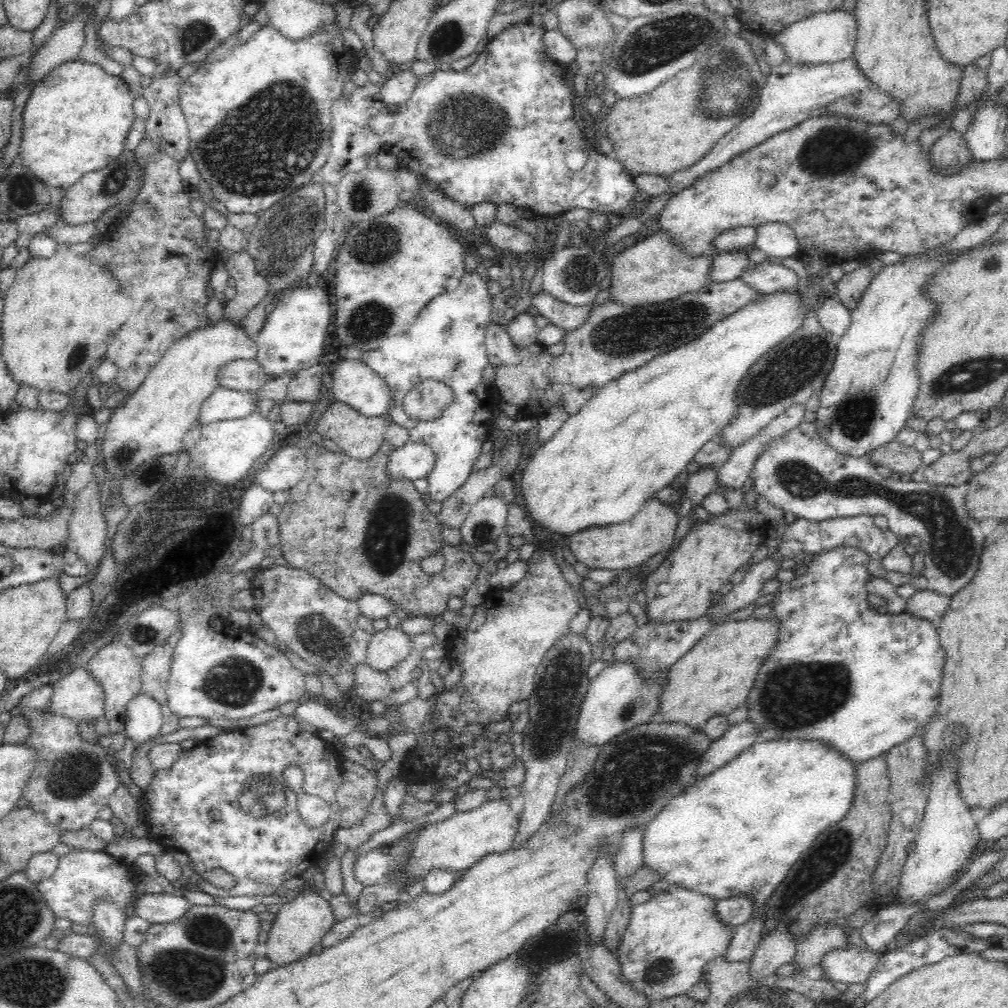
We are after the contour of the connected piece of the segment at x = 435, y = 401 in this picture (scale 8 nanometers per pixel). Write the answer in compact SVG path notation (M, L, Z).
M434 379L416 384L403 401L404 411L416 421L437 420L445 415L452 404L452 390Z

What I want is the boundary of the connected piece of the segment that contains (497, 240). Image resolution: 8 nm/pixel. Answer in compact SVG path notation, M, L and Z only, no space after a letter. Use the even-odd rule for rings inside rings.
M494 219L487 226L487 240L498 252L513 252L515 256L532 252L534 244L536 244L533 235L522 232L515 226L501 223L498 219Z

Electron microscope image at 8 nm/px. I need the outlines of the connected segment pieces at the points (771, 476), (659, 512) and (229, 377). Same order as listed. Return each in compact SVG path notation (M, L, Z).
M804 420L782 439L777 439L768 445L768 448L754 462L750 470L750 478L753 480L752 493L756 497L764 497L772 506L780 507L785 512L792 512L796 518L821 521L834 517L853 517L863 514L874 517L881 514L887 518L889 529L896 536L918 536L922 542L920 548L924 553L927 588L934 592L952 596L964 588L978 572L985 535L978 521L970 517L966 509L967 483L946 486L930 484L928 481L884 478L865 457L848 456L832 449L820 437L816 426Z
M650 498L630 520L618 524L593 526L571 534L568 547L576 561L586 564L589 569L605 568L606 570L629 569L643 565L649 558L666 550L676 538L676 528L680 517L673 506Z
M234 360L217 373L219 387L232 391L256 393L271 377L256 360Z

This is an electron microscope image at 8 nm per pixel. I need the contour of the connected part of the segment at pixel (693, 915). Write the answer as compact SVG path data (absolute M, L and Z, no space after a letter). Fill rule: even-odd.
M669 884L657 895L652 895L648 902L632 907L631 920L622 934L616 956L624 979L634 990L650 1000L662 1000L662 998L684 995L701 982L706 964L725 954L732 940L732 927L718 917L716 904L717 900L713 896L693 892L679 884ZM638 944L644 944L646 947L646 955L642 960L636 960L636 956L632 954Z

